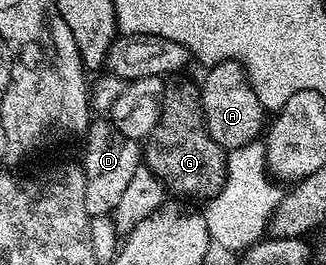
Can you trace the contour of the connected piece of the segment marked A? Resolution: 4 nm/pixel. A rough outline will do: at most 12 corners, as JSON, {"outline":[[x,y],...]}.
{"outline":[[237,60],[211,65],[200,84],[210,138],[225,150],[265,131]]}

